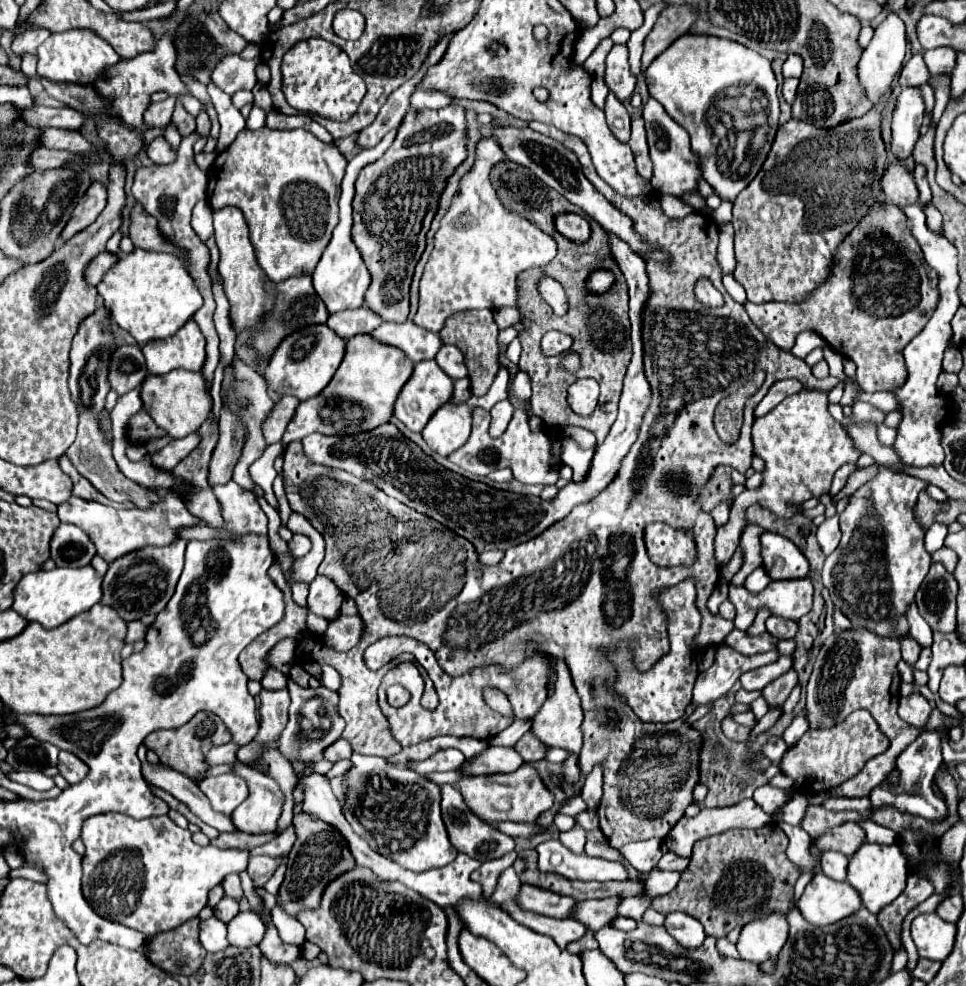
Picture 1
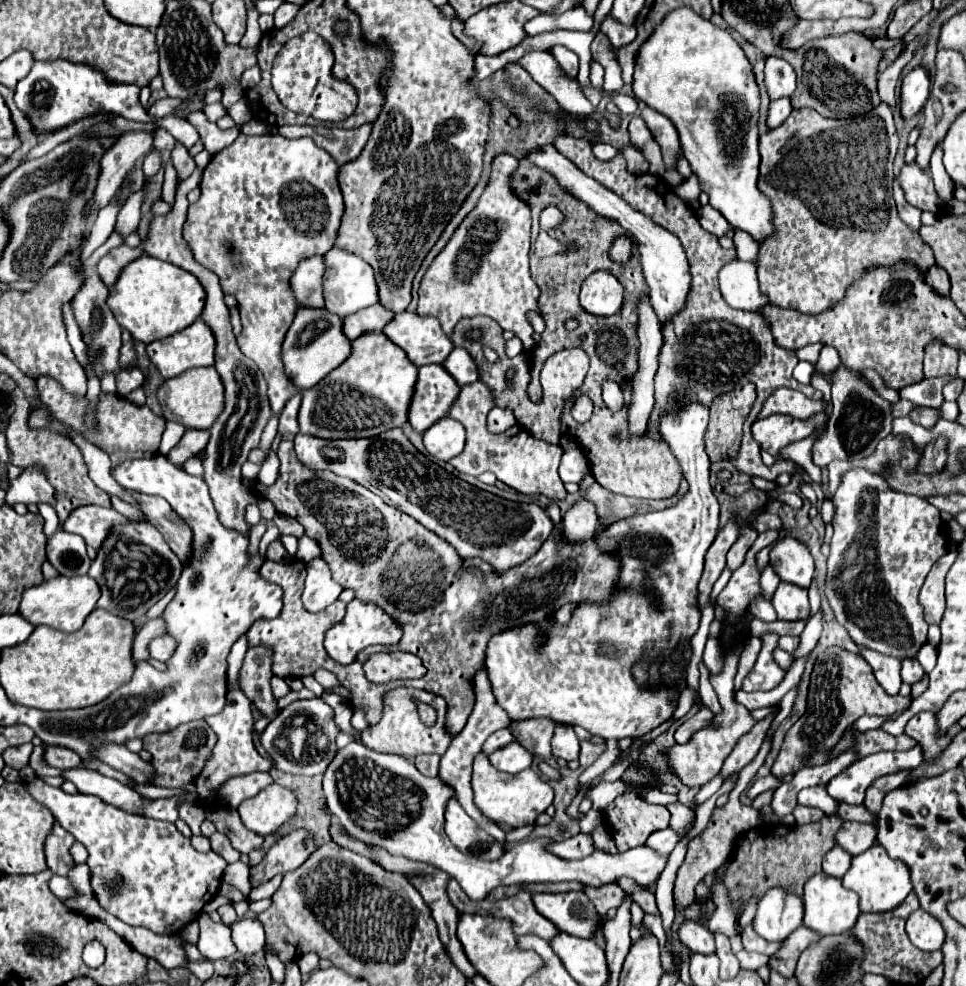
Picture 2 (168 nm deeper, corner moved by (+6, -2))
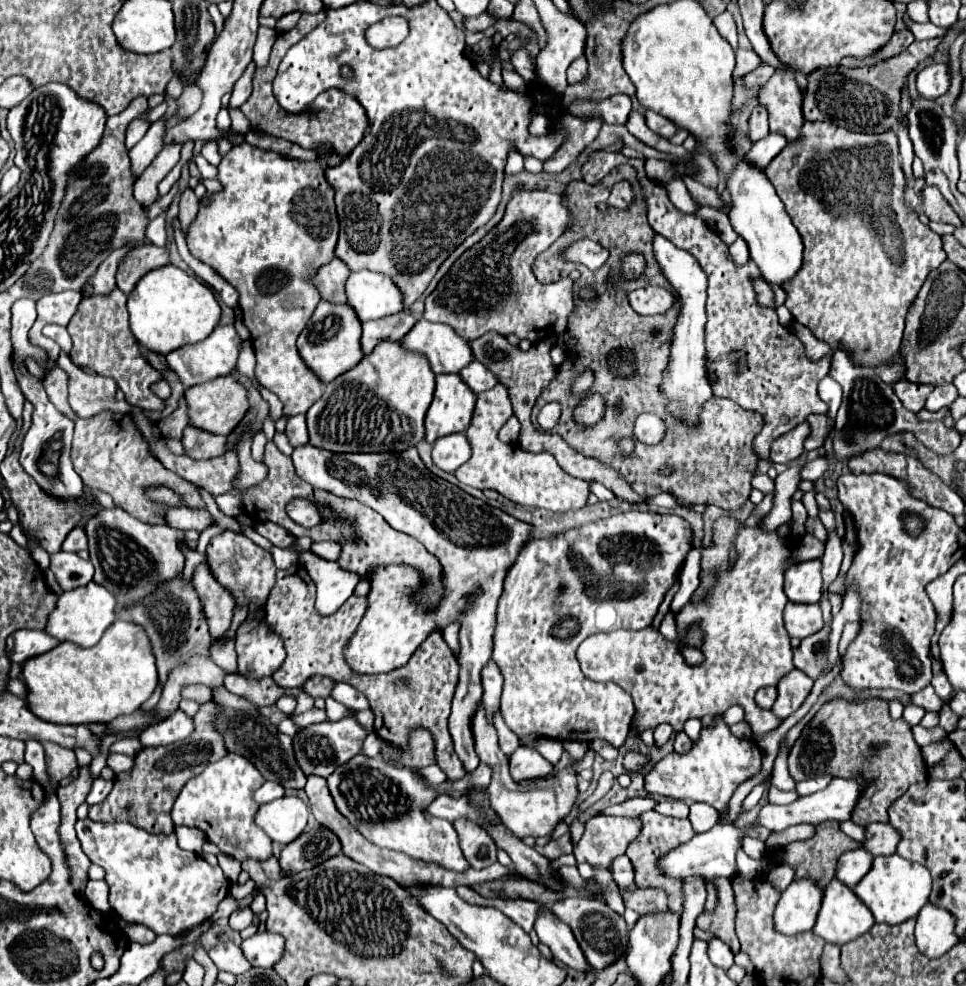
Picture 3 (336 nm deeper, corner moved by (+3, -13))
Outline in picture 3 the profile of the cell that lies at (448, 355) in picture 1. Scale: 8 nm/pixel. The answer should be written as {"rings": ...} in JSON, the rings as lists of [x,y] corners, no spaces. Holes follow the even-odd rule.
{"rings":[[[472,361],[468,367],[462,369],[460,375],[474,393],[482,393],[482,391],[492,389],[494,385],[500,383],[498,377],[490,369],[486,369],[480,361]]]}

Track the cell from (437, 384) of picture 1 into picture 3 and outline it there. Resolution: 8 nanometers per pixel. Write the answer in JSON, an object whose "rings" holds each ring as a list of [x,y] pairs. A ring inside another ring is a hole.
{"rings":[[[436,375],[434,401],[426,413],[426,441],[462,433],[470,425],[476,395],[460,375]]]}

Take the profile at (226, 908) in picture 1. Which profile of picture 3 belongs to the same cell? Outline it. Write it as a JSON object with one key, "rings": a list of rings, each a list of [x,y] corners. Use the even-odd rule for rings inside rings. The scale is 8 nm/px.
{"rings":[[[250,907],[238,909],[238,911],[234,911],[234,913],[230,915],[230,927],[236,929],[236,931],[242,931],[242,929],[246,929],[248,925],[252,925],[252,919],[254,919],[254,913],[252,913]]]}

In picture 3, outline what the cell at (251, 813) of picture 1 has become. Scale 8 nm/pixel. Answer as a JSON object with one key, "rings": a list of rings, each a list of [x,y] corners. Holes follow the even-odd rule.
{"rings":[[[286,795],[266,805],[260,805],[256,813],[256,825],[262,827],[276,843],[292,843],[308,823],[308,805],[296,797]]]}

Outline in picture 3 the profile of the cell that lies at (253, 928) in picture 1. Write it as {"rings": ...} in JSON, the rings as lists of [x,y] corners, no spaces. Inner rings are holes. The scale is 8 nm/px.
{"rings":[[[256,933],[254,937],[246,939],[242,943],[242,951],[246,953],[246,959],[252,963],[252,967],[274,967],[278,959],[282,959],[284,951],[284,939],[276,933]]]}

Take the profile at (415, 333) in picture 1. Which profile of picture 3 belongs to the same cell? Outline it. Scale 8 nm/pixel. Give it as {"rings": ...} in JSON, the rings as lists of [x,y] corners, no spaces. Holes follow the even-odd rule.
{"rings":[[[420,319],[416,327],[400,341],[404,349],[424,353],[432,371],[460,373],[462,367],[474,361],[470,341],[462,339],[450,325]]]}

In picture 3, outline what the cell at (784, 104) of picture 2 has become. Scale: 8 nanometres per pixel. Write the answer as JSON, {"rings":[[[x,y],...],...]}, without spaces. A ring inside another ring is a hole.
{"rings":[[[768,133],[764,139],[752,145],[752,149],[746,153],[746,163],[754,163],[762,167],[762,171],[768,167],[768,163],[786,147],[786,139],[778,133]]]}

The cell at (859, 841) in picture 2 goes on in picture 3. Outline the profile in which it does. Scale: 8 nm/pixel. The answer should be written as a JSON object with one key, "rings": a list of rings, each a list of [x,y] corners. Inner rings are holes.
{"rings":[[[870,823],[866,827],[866,835],[868,835],[868,841],[864,843],[864,847],[874,857],[896,853],[896,845],[902,839],[902,835],[898,835],[898,831],[890,827],[890,823]]]}

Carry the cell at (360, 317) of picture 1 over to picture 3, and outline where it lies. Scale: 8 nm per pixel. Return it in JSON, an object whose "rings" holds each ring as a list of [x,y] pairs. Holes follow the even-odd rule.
{"rings":[[[402,311],[398,315],[388,315],[378,321],[362,323],[362,349],[364,349],[364,353],[370,355],[370,351],[386,339],[400,341],[416,325],[416,321],[418,319],[410,311]]]}

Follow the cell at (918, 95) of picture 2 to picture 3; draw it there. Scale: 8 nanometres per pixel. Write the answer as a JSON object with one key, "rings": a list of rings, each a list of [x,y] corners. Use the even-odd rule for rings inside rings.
{"rings":[[[930,63],[918,73],[918,93],[926,99],[938,99],[950,87],[948,63]]]}

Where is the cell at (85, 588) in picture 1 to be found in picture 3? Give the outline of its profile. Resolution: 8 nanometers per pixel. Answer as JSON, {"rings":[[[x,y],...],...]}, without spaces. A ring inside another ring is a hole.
{"rings":[[[90,581],[88,585],[72,591],[64,591],[58,597],[56,609],[48,617],[46,633],[50,633],[60,641],[72,641],[80,647],[94,647],[102,639],[106,627],[110,627],[116,621],[114,607],[116,607],[114,595],[110,595],[110,591],[106,591],[102,585]]]}

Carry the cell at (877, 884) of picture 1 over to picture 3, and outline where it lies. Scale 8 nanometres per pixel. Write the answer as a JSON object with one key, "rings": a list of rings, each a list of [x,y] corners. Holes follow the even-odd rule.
{"rings":[[[898,853],[888,857],[884,855],[876,857],[868,875],[862,877],[862,881],[854,887],[854,893],[872,911],[876,923],[888,923],[888,925],[898,925],[910,917],[916,917],[918,911],[928,903],[930,891],[932,891],[930,871],[920,863],[902,859]]]}

